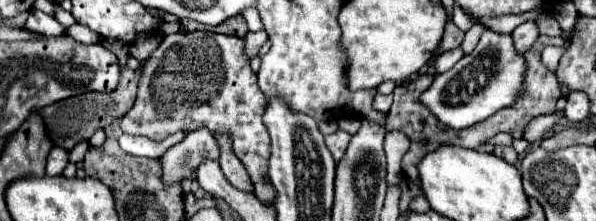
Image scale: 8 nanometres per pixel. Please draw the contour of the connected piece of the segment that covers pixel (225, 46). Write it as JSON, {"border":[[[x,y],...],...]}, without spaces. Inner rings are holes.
{"border":[[[194,31],[194,33],[174,33],[174,35],[166,35],[162,39],[162,43],[158,45],[158,49],[148,57],[146,63],[142,63],[142,77],[140,77],[140,85],[138,85],[138,97],[132,105],[132,109],[122,117],[122,131],[128,133],[128,135],[144,135],[156,143],[164,141],[166,137],[174,135],[174,133],[186,133],[186,131],[194,131],[194,129],[200,129],[200,127],[206,127],[210,129],[212,133],[226,133],[230,139],[232,139],[232,149],[234,149],[234,155],[242,161],[242,165],[246,167],[252,183],[254,183],[254,193],[256,197],[262,201],[262,203],[274,203],[276,199],[276,189],[270,181],[266,181],[268,177],[268,157],[270,157],[270,135],[266,133],[266,127],[262,125],[262,109],[266,107],[266,95],[260,91],[258,87],[258,79],[256,79],[256,73],[252,71],[250,67],[250,61],[246,59],[246,53],[244,53],[244,39],[242,37],[234,37],[234,35],[218,35],[218,33],[208,33],[208,31]]]}

